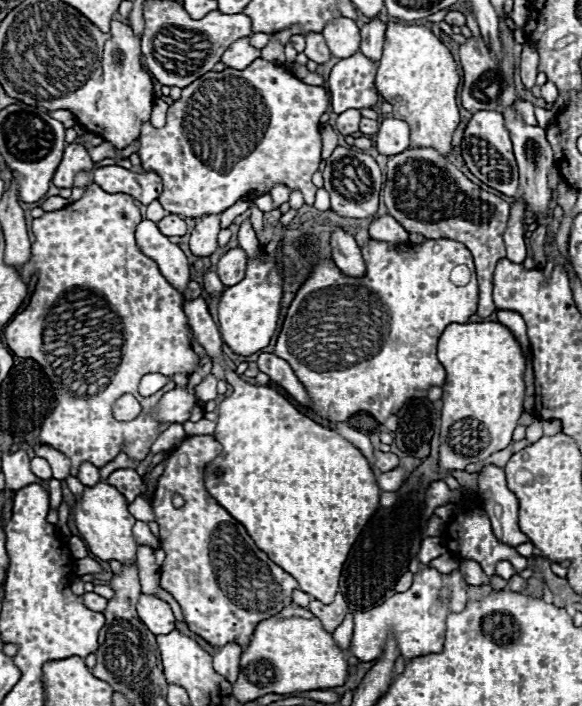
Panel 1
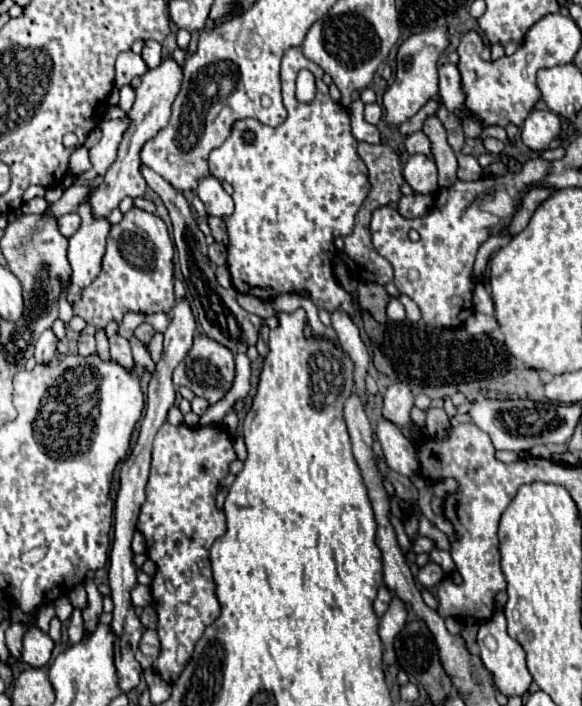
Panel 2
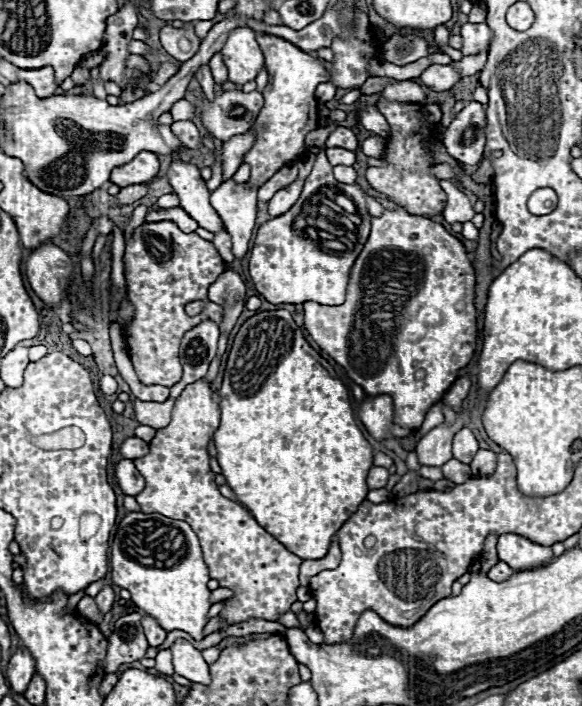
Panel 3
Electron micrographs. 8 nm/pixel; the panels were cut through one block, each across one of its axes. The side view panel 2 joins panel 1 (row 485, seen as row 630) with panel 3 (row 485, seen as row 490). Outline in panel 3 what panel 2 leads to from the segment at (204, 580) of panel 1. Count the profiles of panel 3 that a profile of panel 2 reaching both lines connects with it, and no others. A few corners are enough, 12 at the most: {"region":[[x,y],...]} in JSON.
{"region":[[198,380],[134,464],[142,512],[188,522],[222,628],[278,620],[302,558],[218,492],[218,390]]}

